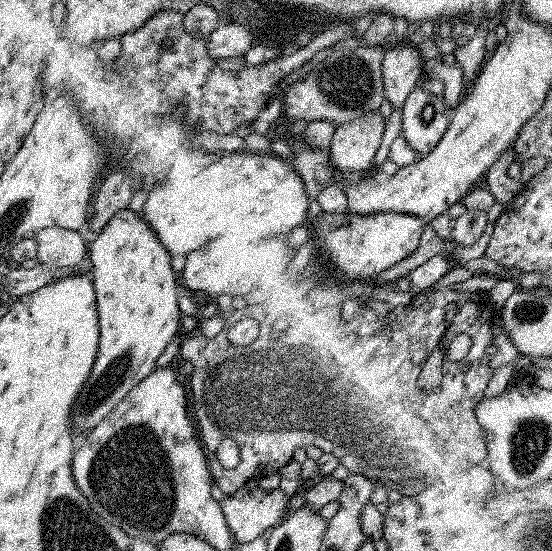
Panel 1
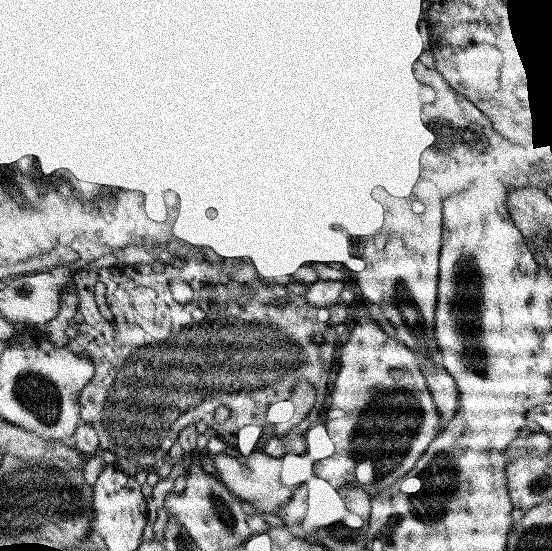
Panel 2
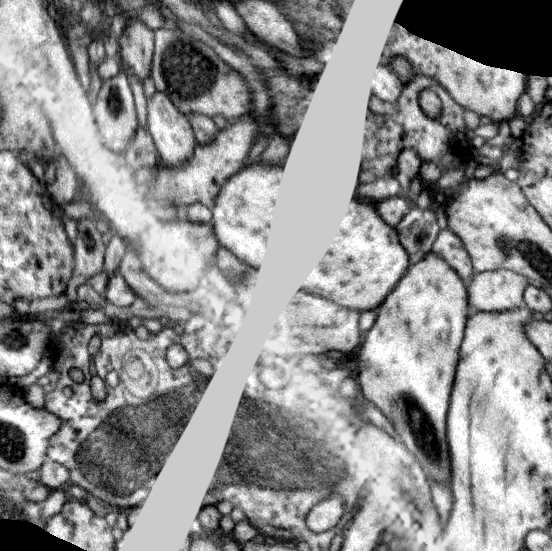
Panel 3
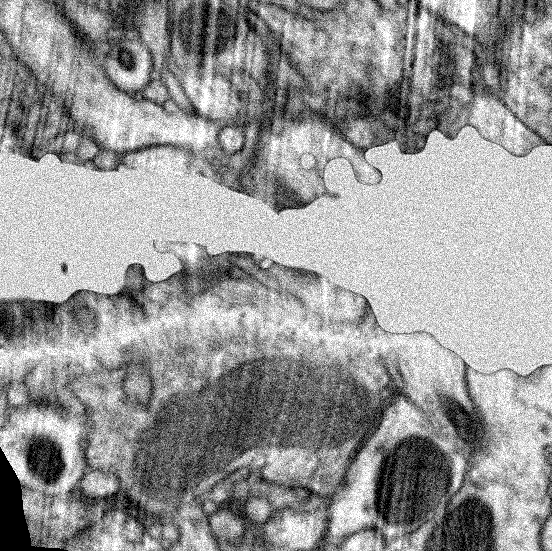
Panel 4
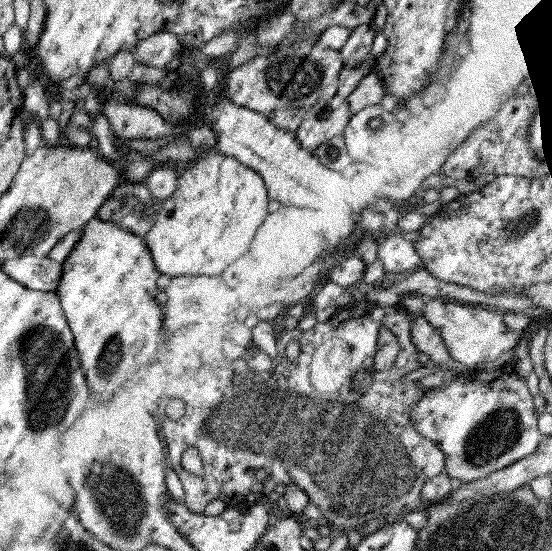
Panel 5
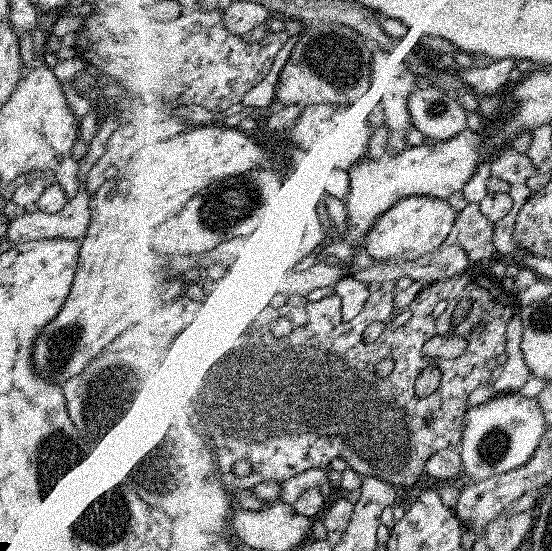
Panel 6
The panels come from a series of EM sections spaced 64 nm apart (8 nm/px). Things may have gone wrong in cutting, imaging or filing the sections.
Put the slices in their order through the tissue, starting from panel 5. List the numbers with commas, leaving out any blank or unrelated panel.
5, 2, 3, 1, 4, 6

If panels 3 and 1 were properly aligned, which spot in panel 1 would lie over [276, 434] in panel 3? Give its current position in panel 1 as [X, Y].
[269, 379]

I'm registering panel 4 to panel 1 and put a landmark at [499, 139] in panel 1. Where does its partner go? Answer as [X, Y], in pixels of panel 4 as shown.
[53, 83]

